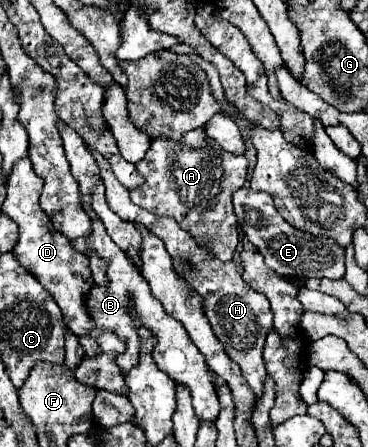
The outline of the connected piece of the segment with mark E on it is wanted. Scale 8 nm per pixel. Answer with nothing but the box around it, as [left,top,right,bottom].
[233,187,345,279]

